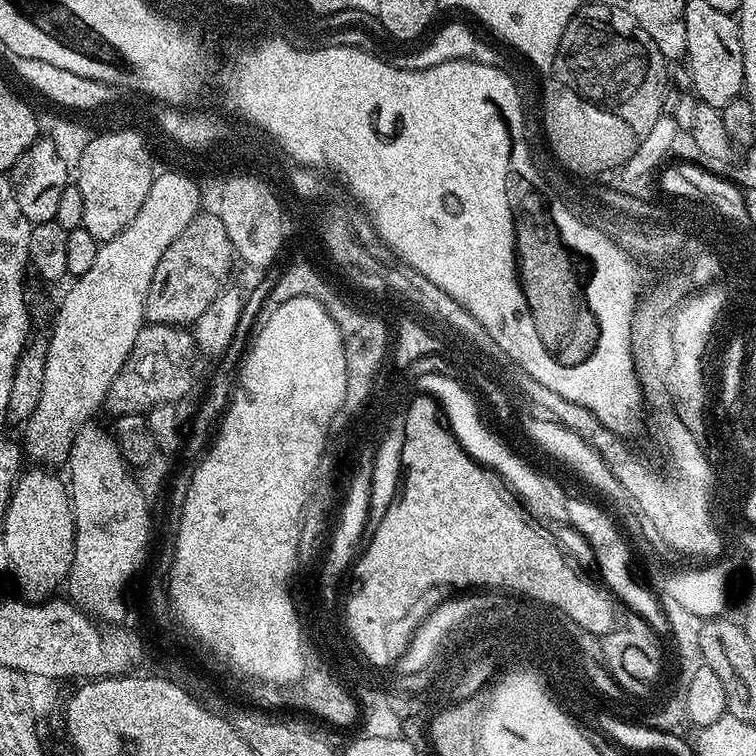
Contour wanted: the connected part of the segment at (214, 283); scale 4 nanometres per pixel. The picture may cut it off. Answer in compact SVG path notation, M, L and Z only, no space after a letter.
M197 214L188 223L186 230L166 246L158 266L154 270L154 278L150 282L150 290L144 307L144 318L150 324L175 324L192 326L206 310L225 291L228 275L232 272L234 253L230 234L226 234L226 226L222 226L219 215L204 216Z

